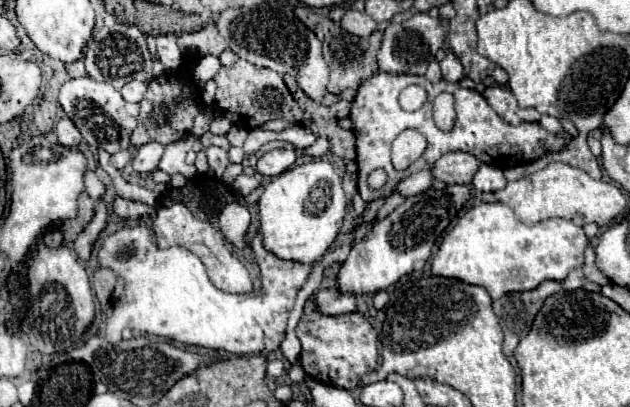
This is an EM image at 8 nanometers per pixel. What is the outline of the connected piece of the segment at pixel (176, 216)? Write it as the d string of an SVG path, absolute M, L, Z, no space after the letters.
M176 202L168 208L158 208L158 216L154 220L154 234L156 234L156 244L160 248L172 248L172 246L180 246L190 250L192 254L196 254L206 270L208 270L208 278L212 280L212 284L222 290L222 292L230 292L230 294L248 294L252 292L252 280L248 276L248 270L242 266L242 262L238 258L232 256L232 252L228 250L224 236L220 230L216 230L210 222L202 222L196 220L192 216L192 212Z

